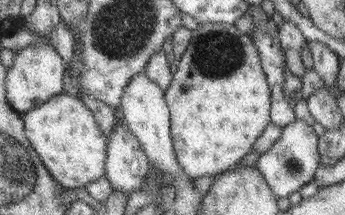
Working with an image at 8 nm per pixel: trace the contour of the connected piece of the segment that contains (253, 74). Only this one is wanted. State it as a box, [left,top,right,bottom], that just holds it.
[164,23,270,179]

